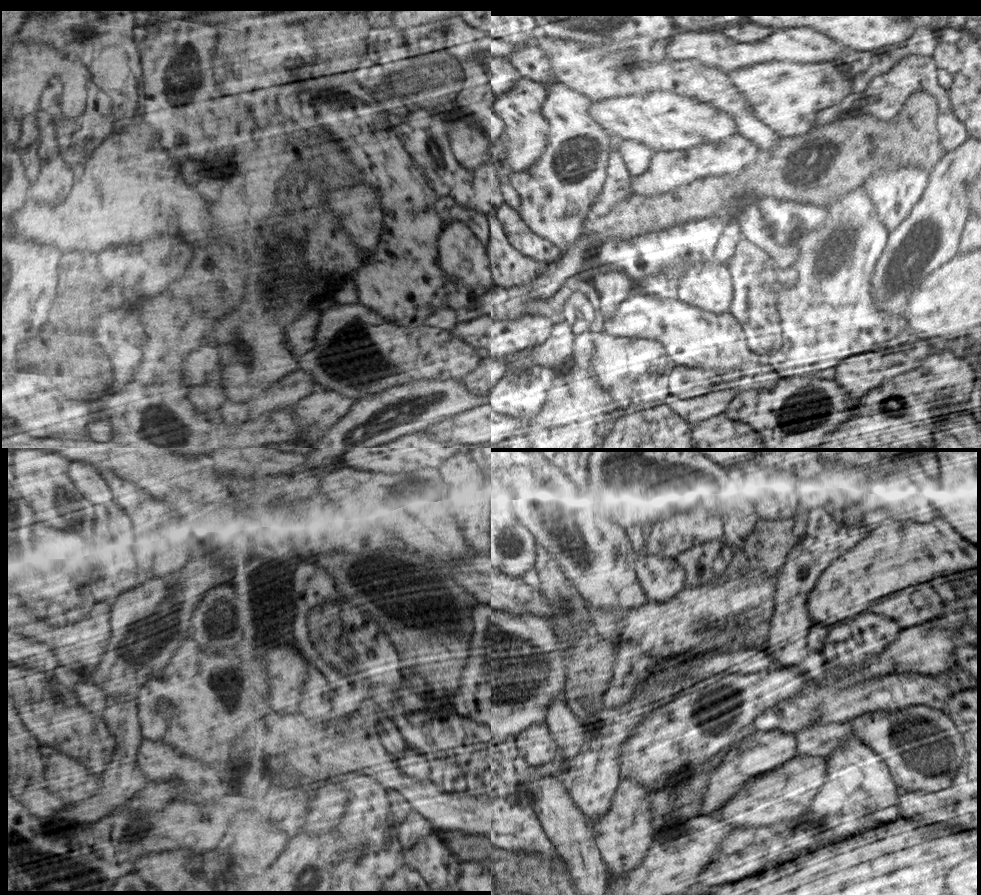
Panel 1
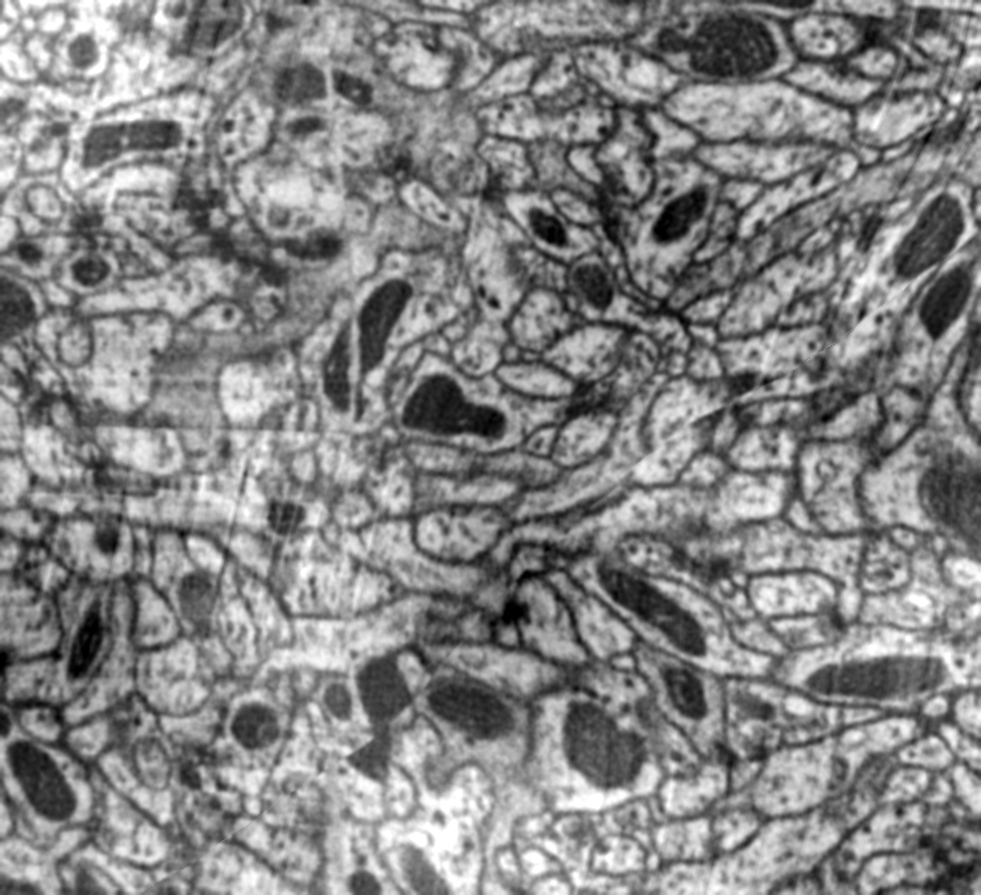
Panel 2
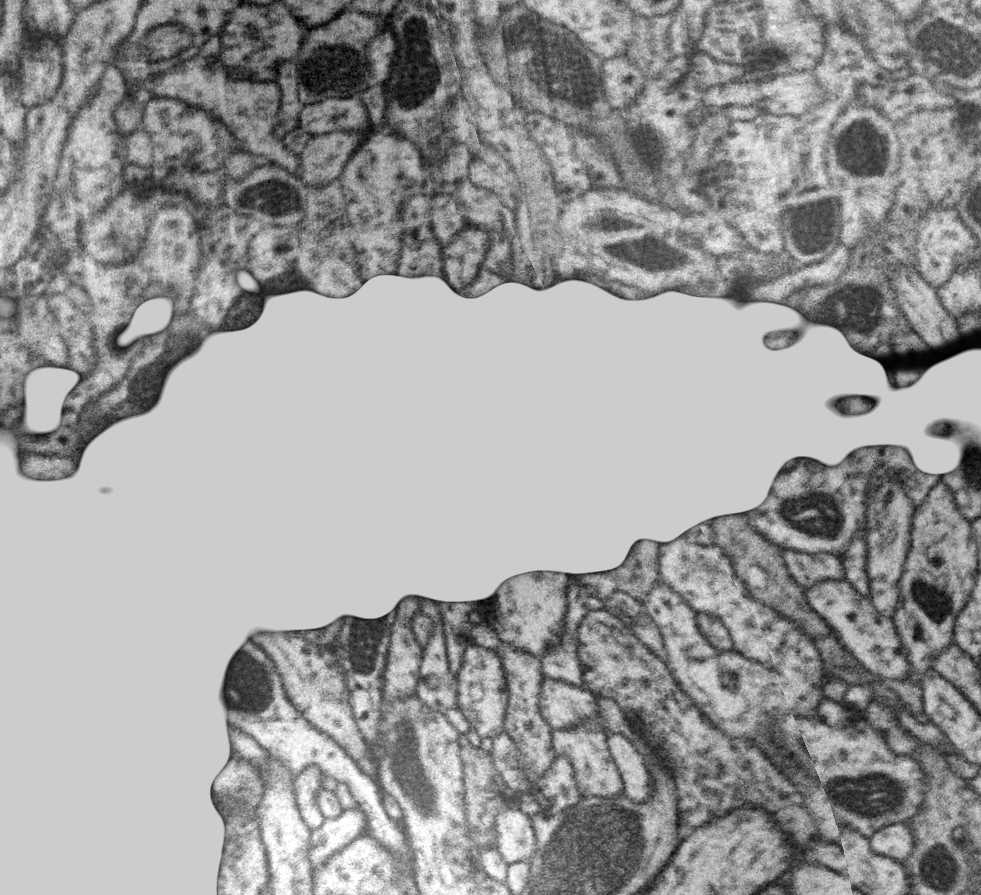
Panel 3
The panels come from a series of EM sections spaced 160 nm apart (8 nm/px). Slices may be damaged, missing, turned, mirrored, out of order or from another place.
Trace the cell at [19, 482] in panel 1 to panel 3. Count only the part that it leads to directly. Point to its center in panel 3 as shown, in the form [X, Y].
[333, 60]

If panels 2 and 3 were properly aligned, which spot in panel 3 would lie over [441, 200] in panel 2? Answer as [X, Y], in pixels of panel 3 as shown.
[818, 304]

